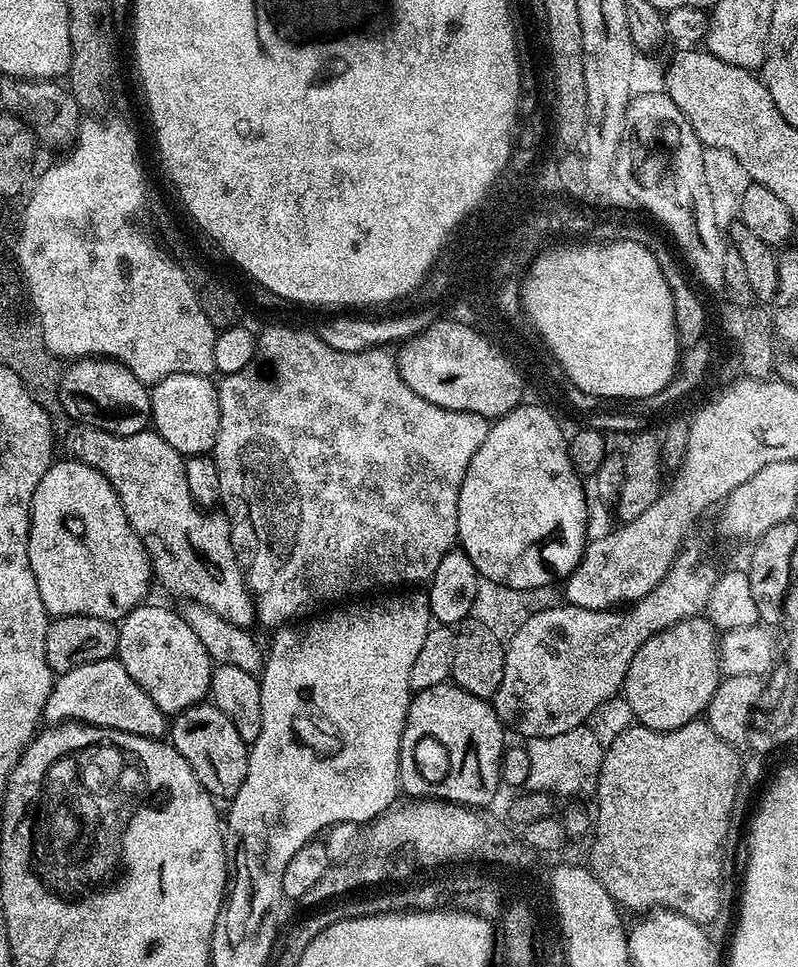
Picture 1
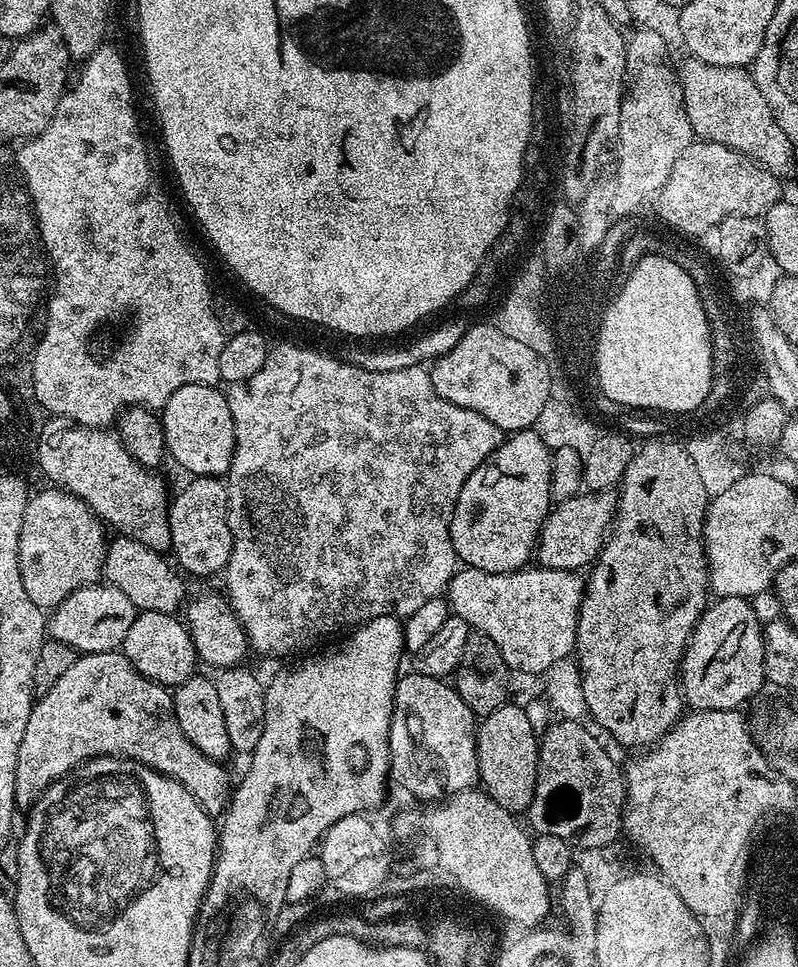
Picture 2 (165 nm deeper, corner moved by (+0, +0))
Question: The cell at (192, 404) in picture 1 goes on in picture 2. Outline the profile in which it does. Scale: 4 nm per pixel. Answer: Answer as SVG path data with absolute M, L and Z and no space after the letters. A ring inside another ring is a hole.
M187 384L182 390L168 392L163 401L162 423L164 425L164 447L192 476L219 476L227 473L234 454L234 418L230 414L228 397L219 387L210 384Z

